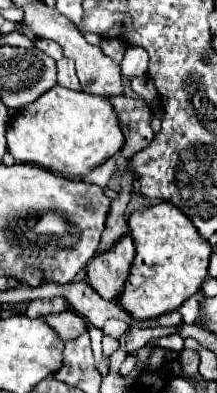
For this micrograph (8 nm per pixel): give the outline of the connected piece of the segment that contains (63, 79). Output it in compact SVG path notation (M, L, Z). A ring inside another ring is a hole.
M62 58L56 62L56 66L58 66L58 80L56 80L58 86L78 90L80 84L78 84L78 76L74 70L74 62L70 58Z

